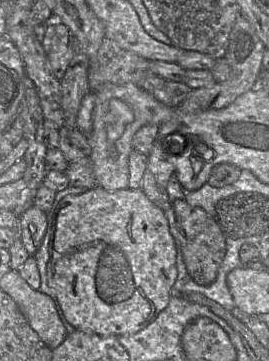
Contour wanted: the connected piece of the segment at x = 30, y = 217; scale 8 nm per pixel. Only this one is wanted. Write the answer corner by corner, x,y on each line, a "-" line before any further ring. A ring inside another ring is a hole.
35,205
18,216
20,238
30,256
38,251
44,240
47,230
46,213

